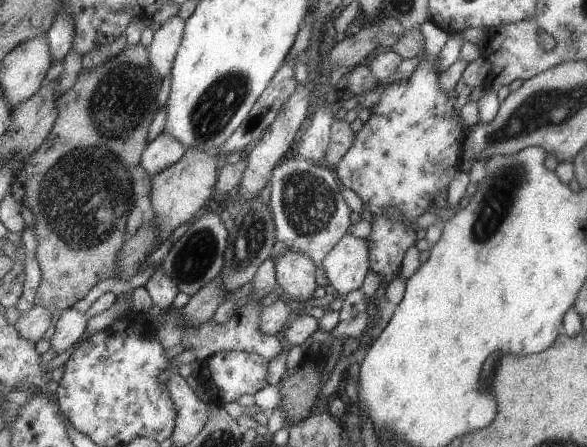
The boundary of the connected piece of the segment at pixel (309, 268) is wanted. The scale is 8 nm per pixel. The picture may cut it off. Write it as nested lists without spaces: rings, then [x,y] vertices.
[[[288,251],[283,257],[275,260],[274,286],[296,302],[305,303],[315,290],[316,279],[313,278],[313,270],[316,270],[316,267],[309,258],[296,251]]]

